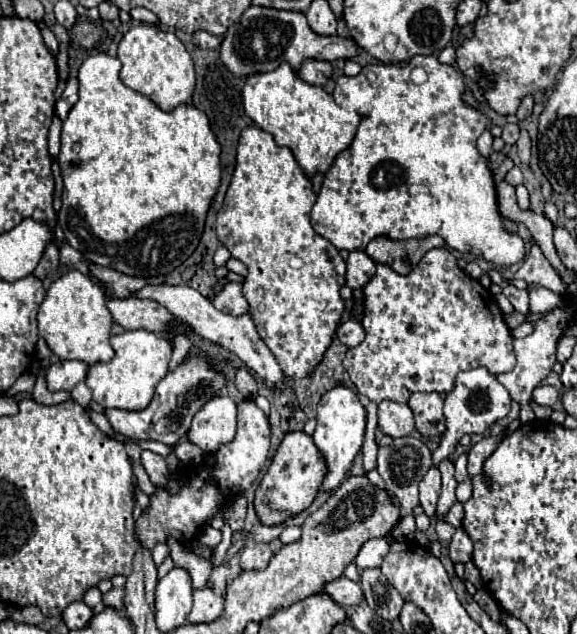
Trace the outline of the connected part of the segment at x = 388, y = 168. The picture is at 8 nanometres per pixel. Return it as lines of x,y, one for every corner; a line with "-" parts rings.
416,55
404,65
370,63
362,67
356,77
342,75
336,81
334,101
342,107
356,107
364,119
352,145
336,157
324,175
322,189
312,207
314,231
336,249
346,251
364,249
380,235
388,235
390,239
440,235
450,249
472,253
492,265
508,267
520,263
526,251
524,241
518,233
506,231
498,211
492,171
486,157
476,149
476,139
486,129
488,119
482,111
462,101
464,89
466,85
460,71
440,63
434,55

